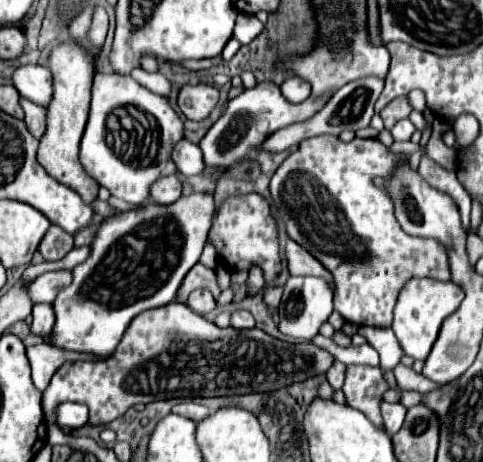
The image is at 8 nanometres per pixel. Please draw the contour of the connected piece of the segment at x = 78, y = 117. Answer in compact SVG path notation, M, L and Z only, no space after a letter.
M65 41L57 49L53 49L47 67L53 73L53 99L47 107L47 131L41 137L39 145L39 163L45 171L55 177L59 183L71 187L85 203L93 203L99 193L99 185L87 177L81 161L79 161L79 143L85 131L87 113L89 113L89 91L95 63L85 47Z

